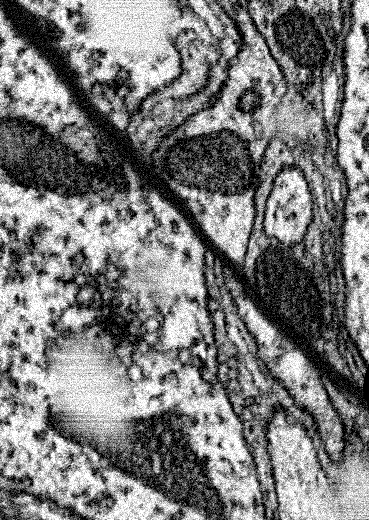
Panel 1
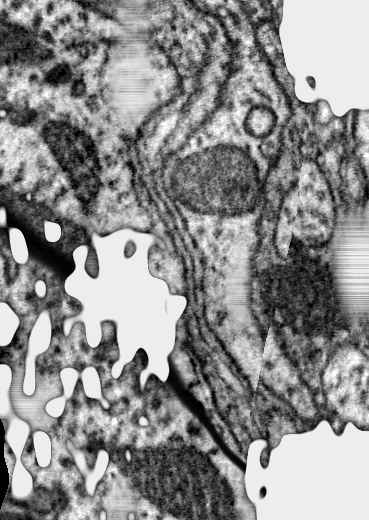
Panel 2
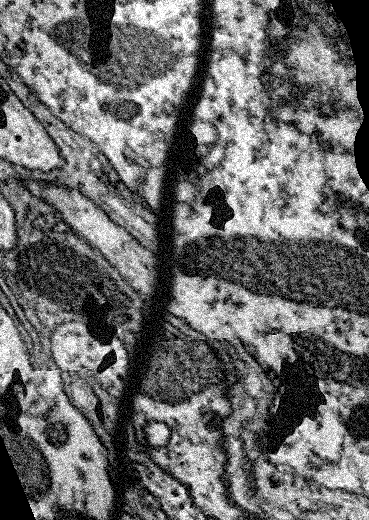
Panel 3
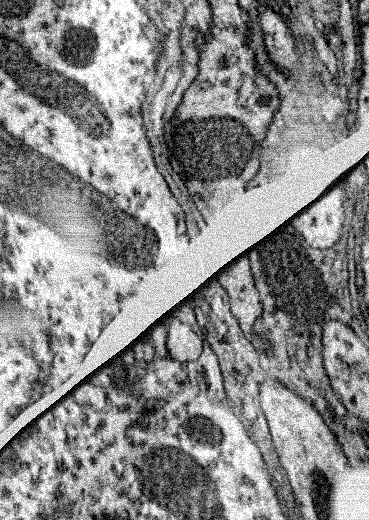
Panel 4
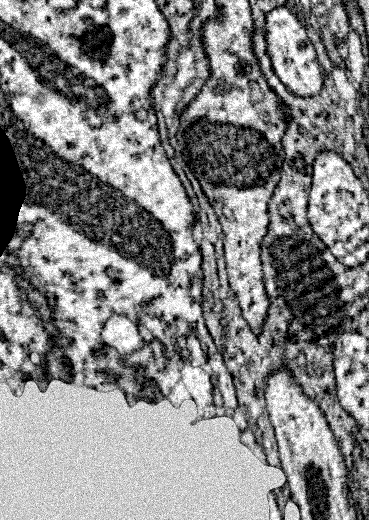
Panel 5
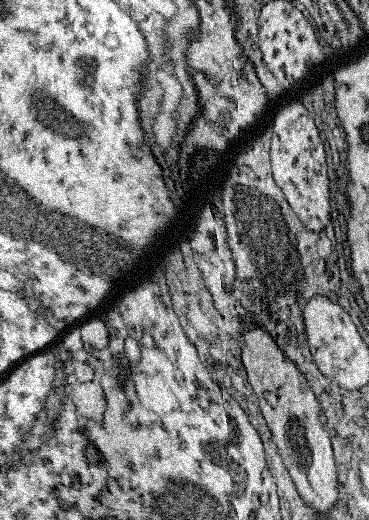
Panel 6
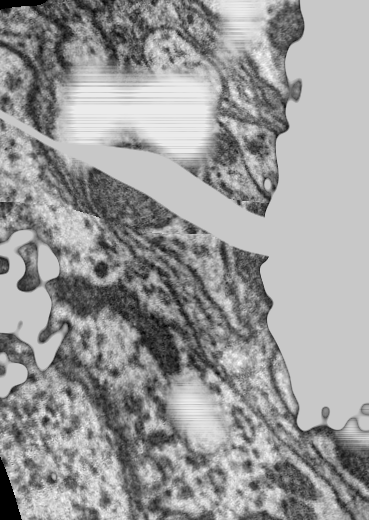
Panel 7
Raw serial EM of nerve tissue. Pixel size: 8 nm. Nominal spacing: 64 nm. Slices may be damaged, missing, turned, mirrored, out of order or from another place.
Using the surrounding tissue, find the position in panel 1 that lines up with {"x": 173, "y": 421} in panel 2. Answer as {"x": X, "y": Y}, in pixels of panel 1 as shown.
{"x": 145, "y": 397}

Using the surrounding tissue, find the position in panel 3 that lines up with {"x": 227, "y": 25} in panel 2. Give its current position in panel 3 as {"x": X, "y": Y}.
{"x": 223, "y": 510}

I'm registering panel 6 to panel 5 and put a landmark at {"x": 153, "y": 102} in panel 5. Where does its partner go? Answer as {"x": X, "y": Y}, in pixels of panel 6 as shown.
{"x": 153, "y": 138}

